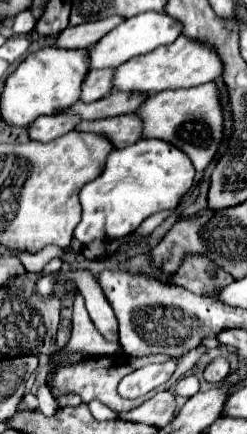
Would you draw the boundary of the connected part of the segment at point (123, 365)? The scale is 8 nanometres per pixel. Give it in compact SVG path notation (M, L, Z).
M124 353L112 355L112 357L88 357L88 359L84 359L84 361L80 361L80 363L60 367L58 373L56 373L56 383L58 383L66 393L78 395L78 397L82 399L82 403L90 403L90 401L98 399L98 401L102 401L104 405L108 405L110 409L114 409L114 411L118 411L118 413L120 413L120 411L130 411L130 409L138 407L144 403L144 401L150 399L150 397L146 396L145 399L137 398L134 400L122 399L122 397L118 395L118 391L116 391L120 379L122 379L124 375L128 375L128 373L132 373L132 371L144 367L144 365L162 362L162 358L166 359L167 357L165 355L163 356L163 354L128 357L128 355L124 355Z

